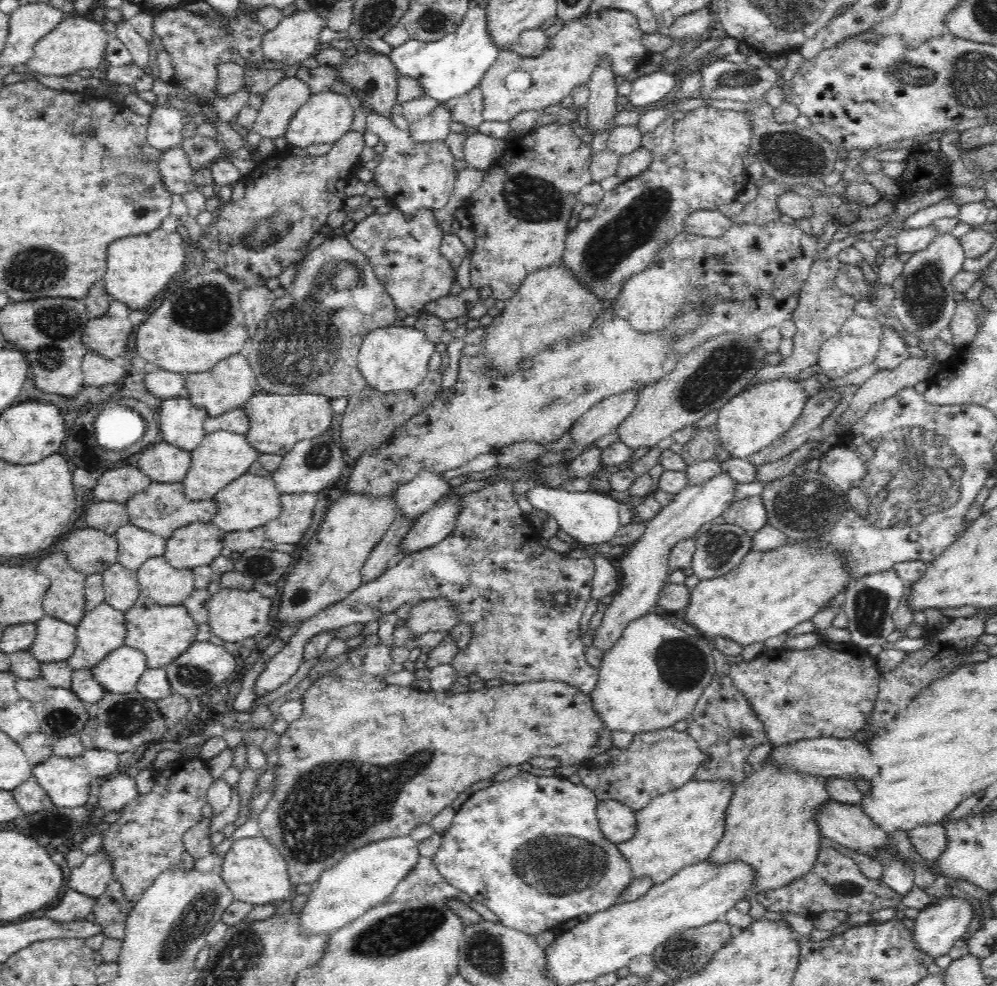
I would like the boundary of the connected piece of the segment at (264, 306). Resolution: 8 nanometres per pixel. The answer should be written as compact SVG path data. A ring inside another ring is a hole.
M254 285L242 289L240 304L244 309L244 324L251 334L262 324L276 299L266 285Z

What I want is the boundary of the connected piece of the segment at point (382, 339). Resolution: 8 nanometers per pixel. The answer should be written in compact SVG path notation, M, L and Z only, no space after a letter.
M415 326L382 327L365 336L360 348L358 369L366 384L377 391L407 391L416 388L428 374L428 363L435 344Z

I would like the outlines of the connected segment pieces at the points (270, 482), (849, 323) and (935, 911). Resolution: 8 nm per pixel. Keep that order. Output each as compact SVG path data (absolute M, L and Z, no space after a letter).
M250 472L236 477L213 499L216 501L217 512L211 522L227 533L263 527L281 513L281 493L273 477L257 476Z
M855 313L849 316L835 336L826 340L820 348L817 364L822 372L830 379L835 379L860 368L863 364L874 362L882 346L883 328L882 323L875 317L868 318Z
M948 897L944 899L932 900L931 904L920 910L914 919L914 926L911 928L911 935L915 945L932 959L936 960L938 956L944 956L950 952L953 943L958 938L968 935L967 928L970 921L974 920L974 910L966 899L958 897Z

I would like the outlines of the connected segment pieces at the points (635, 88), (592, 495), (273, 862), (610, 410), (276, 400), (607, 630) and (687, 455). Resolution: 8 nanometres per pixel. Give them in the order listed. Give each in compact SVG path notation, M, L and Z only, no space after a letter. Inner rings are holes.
M663 69L637 78L633 81L628 96L630 104L641 108L664 100L674 90L680 76L673 70Z
M540 486L526 494L533 508L544 510L557 520L562 536L571 536L582 547L608 542L621 527L618 515L620 502L601 492L566 492L563 489Z
M260 834L253 838L240 838L232 841L230 848L224 854L220 867L222 880L232 891L236 901L250 904L268 904L283 902L294 896L294 886L290 882L287 862L284 857Z
M629 390L608 396L588 409L570 428L576 444L592 444L599 438L614 433L616 427L635 409L639 391Z
M256 393L243 408L249 418L248 442L258 452L284 456L301 440L311 439L326 433L332 416L331 399L317 394L275 395Z
M722 471L703 484L688 486L678 492L671 502L647 523L644 534L618 565L624 574L622 586L606 607L600 626L595 630L595 637L592 639L594 648L604 651L612 648L632 620L653 611L659 592L664 583L669 580L669 574L672 572L669 567L670 551L680 540L696 538L702 524L723 516L723 512L734 504L732 499L735 497L737 484L737 480Z
M708 427L695 429L693 437L683 444L681 457L689 465L698 461L712 460L720 462L729 456L728 451L718 442L715 434Z

